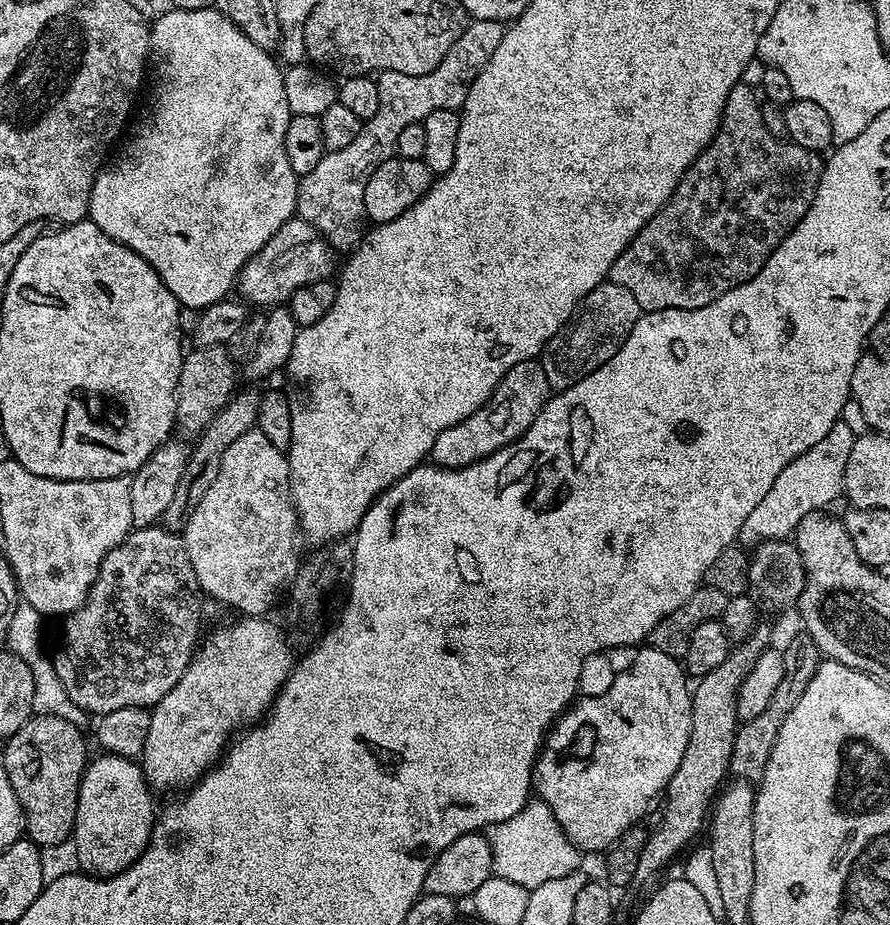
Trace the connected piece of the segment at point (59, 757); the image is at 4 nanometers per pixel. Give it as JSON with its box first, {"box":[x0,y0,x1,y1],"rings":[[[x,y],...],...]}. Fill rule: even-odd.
{"box":[2,714,90,848],"rings":[[[33,714],[26,722],[26,726],[22,726],[22,730],[7,737],[5,744],[8,745],[4,748],[2,766],[14,786],[14,794],[18,794],[18,802],[24,811],[27,835],[41,848],[58,846],[58,842],[72,839],[80,779],[84,777],[84,769],[90,759],[88,744],[80,731],[77,725],[57,716]]]}

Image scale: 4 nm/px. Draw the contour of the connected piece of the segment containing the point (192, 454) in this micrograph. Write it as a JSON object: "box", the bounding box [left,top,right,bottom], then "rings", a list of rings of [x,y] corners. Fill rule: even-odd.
{"box":[162,387,261,533],"rings":[[[241,387],[229,398],[226,406],[222,406],[222,410],[216,413],[214,419],[208,423],[208,427],[200,433],[195,441],[196,448],[194,444],[194,447],[189,451],[188,469],[184,472],[182,482],[178,482],[178,494],[174,494],[174,502],[170,502],[162,521],[163,527],[169,528],[171,532],[179,533],[183,529],[190,506],[197,504],[202,498],[202,494],[206,494],[206,490],[210,490],[210,482],[214,482],[214,478],[222,466],[222,454],[226,454],[226,446],[231,446],[237,438],[242,438],[242,434],[256,428],[261,393],[255,392],[255,387],[244,387]]]}

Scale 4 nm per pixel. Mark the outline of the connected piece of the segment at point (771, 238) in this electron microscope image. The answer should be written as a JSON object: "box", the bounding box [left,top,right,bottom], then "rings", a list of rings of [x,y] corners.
{"box":[608,83,821,312],"rings":[[[739,83],[734,86],[734,90],[730,90],[730,94],[726,98],[726,106],[722,110],[720,125],[714,134],[712,143],[704,148],[700,157],[688,167],[686,174],[678,182],[672,197],[661,206],[658,214],[654,214],[654,218],[650,218],[650,222],[646,222],[646,226],[642,226],[640,233],[630,242],[630,246],[626,246],[626,250],[622,250],[622,254],[618,254],[614,266],[608,271],[608,280],[630,290],[630,294],[634,294],[634,302],[638,302],[638,306],[644,312],[657,312],[667,308],[701,308],[714,302],[714,298],[722,298],[722,294],[750,282],[750,278],[754,278],[754,274],[758,274],[762,270],[762,266],[768,261],[770,254],[774,254],[777,246],[787,238],[790,230],[794,230],[794,226],[798,226],[798,222],[806,214],[806,210],[810,210],[810,202],[814,202],[814,194],[818,190],[820,181],[821,153],[811,152],[787,139],[780,139],[770,134],[766,130],[765,123],[762,122],[761,105],[762,100],[755,87]]]}

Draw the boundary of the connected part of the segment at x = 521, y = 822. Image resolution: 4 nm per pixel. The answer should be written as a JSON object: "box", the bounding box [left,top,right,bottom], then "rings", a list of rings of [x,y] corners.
{"box":[486,798,581,890],"rings":[[[539,798],[529,799],[528,805],[518,810],[514,818],[493,824],[486,835],[492,851],[493,873],[509,882],[518,882],[518,886],[523,888],[531,890],[542,886],[542,882],[566,878],[566,874],[581,867],[580,849],[570,842],[570,838],[566,838],[562,826],[558,826],[558,818],[554,818],[554,810],[550,810],[550,806]]]}

